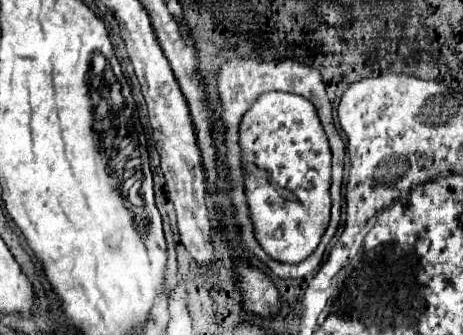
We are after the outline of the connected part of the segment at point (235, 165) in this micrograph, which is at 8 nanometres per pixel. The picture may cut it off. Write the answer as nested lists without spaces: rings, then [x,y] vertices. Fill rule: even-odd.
[[[226,46],[220,50],[220,58],[222,58],[222,68],[220,68],[220,74],[218,74],[218,92],[220,92],[220,98],[222,98],[222,116],[224,116],[224,122],[226,122],[226,157],[225,163],[228,177],[231,179],[231,189],[227,192],[230,200],[232,200],[232,206],[236,210],[236,220],[242,228],[242,244],[252,250],[274,274],[278,274],[280,278],[304,278],[312,272],[316,272],[320,268],[320,262],[324,258],[324,252],[326,252],[326,246],[330,244],[330,240],[334,238],[336,230],[338,230],[338,224],[340,224],[340,210],[342,210],[342,176],[344,176],[344,164],[346,164],[346,150],[344,150],[344,142],[338,134],[338,130],[334,128],[334,122],[332,122],[332,106],[330,106],[330,100],[326,96],[326,90],[324,90],[324,84],[322,84],[322,76],[318,70],[310,68],[310,66],[304,66],[300,62],[294,62],[294,60],[286,60],[286,62],[280,62],[280,64],[272,64],[272,62],[262,62],[258,58],[240,58],[234,50],[234,46]],[[270,90],[282,90],[282,92],[296,92],[304,98],[308,98],[316,110],[318,110],[318,116],[322,120],[322,126],[326,130],[326,136],[328,136],[328,142],[330,142],[330,148],[332,148],[332,220],[330,220],[330,226],[320,242],[320,246],[314,250],[314,254],[310,258],[306,258],[304,262],[300,264],[284,264],[284,262],[278,262],[278,260],[272,260],[264,250],[262,246],[258,244],[256,236],[254,236],[254,226],[252,226],[252,220],[250,220],[250,210],[248,210],[248,204],[246,204],[246,194],[244,194],[244,166],[242,166],[242,160],[239,147],[239,130],[240,120],[242,116],[250,110],[250,106],[256,102],[256,98],[264,92],[270,92]]]

